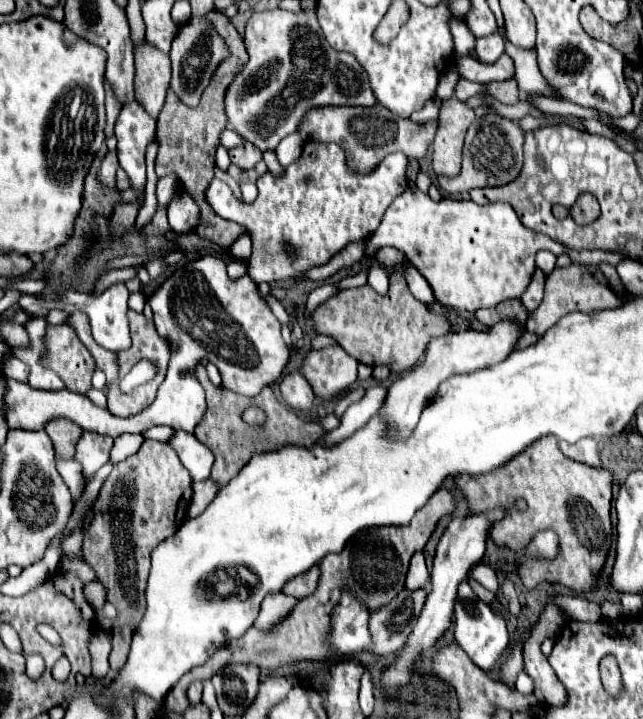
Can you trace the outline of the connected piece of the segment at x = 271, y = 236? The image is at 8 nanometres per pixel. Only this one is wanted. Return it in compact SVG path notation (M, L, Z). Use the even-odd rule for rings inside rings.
M306 142L300 160L290 164L284 176L274 178L266 172L258 178L258 198L252 204L236 200L228 184L218 178L212 180L206 196L216 214L248 228L254 242L248 274L256 284L288 278L306 280L310 268L326 264L348 242L368 238L376 232L384 210L406 188L406 160L402 152L394 152L372 172L358 174L346 166L346 156L340 146ZM282 242L298 248L296 260L284 254Z

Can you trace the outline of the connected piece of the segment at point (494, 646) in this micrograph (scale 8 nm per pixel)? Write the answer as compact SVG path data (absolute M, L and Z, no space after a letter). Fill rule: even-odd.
M464 580L458 588L458 598L456 598L456 606L454 606L454 618L456 618L456 626L454 626L454 636L456 642L464 648L464 652L470 656L470 660L480 666L484 672L490 672L496 668L498 658L502 656L502 652L508 646L508 630L506 630L506 622L502 618L502 614L498 610L494 610L490 604L482 602L470 588L470 584Z

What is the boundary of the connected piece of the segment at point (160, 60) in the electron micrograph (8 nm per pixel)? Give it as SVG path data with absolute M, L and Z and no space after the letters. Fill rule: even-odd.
M144 44L136 52L136 98L144 110L158 118L170 84L170 58L160 50Z

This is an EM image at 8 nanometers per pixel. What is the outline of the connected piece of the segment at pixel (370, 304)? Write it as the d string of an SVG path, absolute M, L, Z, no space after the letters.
M392 272L392 288L386 296L380 296L368 284L340 290L312 312L312 322L318 334L334 338L358 362L368 366L390 366L390 372L414 368L416 360L424 356L428 336L440 336L446 334L446 330L452 330L452 324L444 314L432 312L410 294L400 272Z

